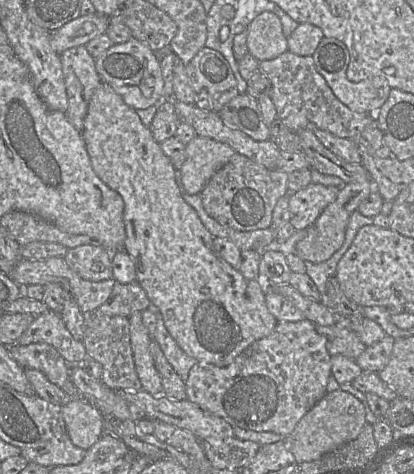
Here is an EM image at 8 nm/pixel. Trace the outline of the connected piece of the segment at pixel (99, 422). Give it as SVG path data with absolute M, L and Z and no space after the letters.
M69 399L62 406L62 416L72 443L87 451L104 434L105 419L85 400Z

